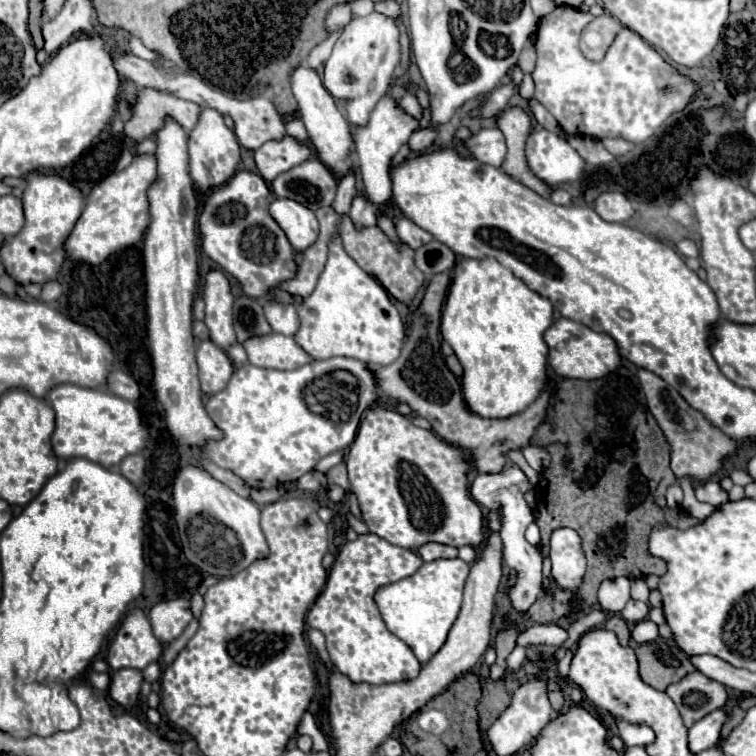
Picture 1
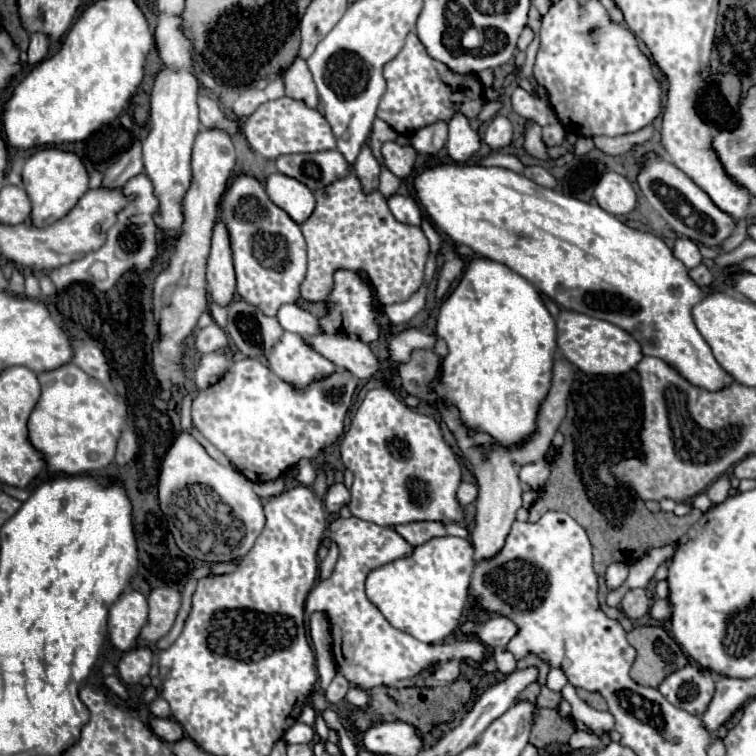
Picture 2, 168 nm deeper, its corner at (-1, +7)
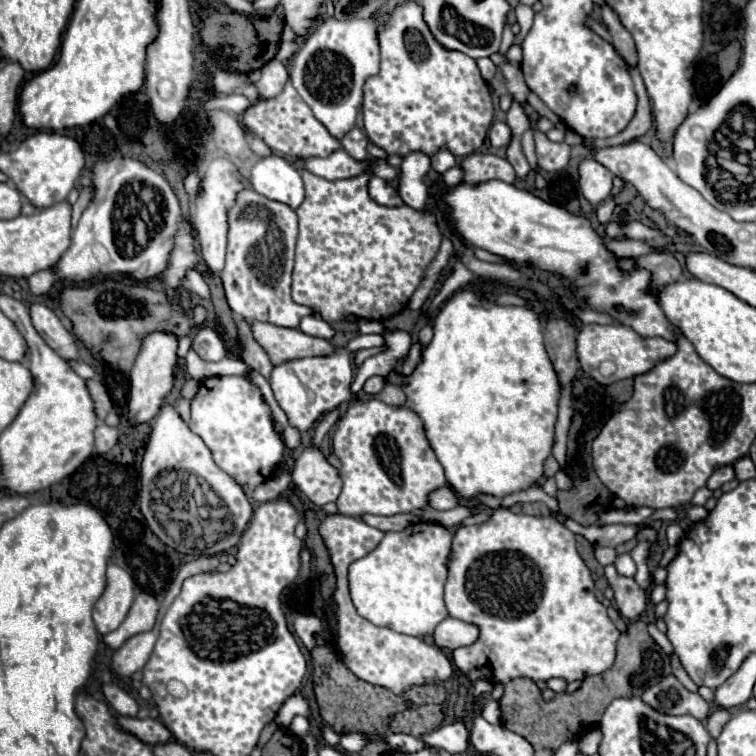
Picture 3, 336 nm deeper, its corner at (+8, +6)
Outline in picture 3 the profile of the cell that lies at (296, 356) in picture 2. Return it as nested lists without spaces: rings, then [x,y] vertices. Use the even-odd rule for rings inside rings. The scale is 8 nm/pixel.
[[[359,334],[351,340],[345,348],[333,346],[333,352],[329,356],[311,356],[301,360],[291,360],[285,364],[279,364],[271,372],[271,388],[277,404],[287,414],[289,426],[297,428],[299,432],[307,432],[313,428],[313,424],[319,420],[321,414],[333,410],[343,400],[349,398],[351,380],[353,380],[353,368],[351,368],[351,351],[379,347],[383,345],[384,338],[378,334]]]

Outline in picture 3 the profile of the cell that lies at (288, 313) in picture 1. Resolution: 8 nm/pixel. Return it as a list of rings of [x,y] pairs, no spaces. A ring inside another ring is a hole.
[[[305,316],[301,320],[301,326],[299,326],[301,332],[309,334],[309,336],[317,336],[317,338],[323,338],[323,340],[331,340],[335,336],[335,330],[331,328],[329,322],[317,318],[317,316]]]

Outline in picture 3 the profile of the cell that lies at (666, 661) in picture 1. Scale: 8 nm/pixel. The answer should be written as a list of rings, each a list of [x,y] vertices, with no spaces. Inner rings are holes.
[[[637,620],[629,624],[629,630],[625,634],[621,634],[617,642],[615,664],[603,674],[589,676],[581,684],[581,688],[571,694],[569,692],[555,694],[555,698],[547,702],[541,698],[541,690],[533,680],[517,678],[505,684],[505,694],[499,700],[501,722],[511,732],[517,732],[519,736],[523,736],[535,748],[535,752],[555,748],[559,746],[559,742],[579,740],[583,730],[591,730],[595,724],[599,724],[601,714],[611,700],[641,696],[647,688],[655,686],[669,674],[671,674],[669,656],[653,642],[653,638],[647,632],[645,622]],[[545,708],[551,710],[549,716],[545,716]]]

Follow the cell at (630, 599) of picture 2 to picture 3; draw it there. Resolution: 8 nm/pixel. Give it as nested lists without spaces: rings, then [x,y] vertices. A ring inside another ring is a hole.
[[[605,566],[605,578],[609,580],[609,586],[615,592],[615,604],[623,618],[635,620],[647,606],[647,592],[637,586],[633,578],[623,578],[617,574],[615,566]]]

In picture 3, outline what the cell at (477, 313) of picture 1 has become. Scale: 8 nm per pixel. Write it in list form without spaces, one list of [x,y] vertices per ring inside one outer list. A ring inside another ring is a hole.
[[[463,290],[463,292],[457,292],[453,294],[445,306],[441,308],[441,312],[437,314],[435,322],[433,322],[433,340],[429,342],[429,346],[423,348],[421,352],[421,360],[417,362],[415,370],[405,376],[397,370],[389,372],[389,376],[385,378],[389,384],[395,384],[399,386],[407,400],[405,400],[405,408],[411,408],[423,422],[423,430],[425,430],[425,436],[429,440],[429,446],[433,448],[437,460],[441,462],[443,470],[445,470],[445,478],[447,478],[447,484],[451,486],[451,490],[463,498],[463,500],[473,500],[477,498],[479,494],[489,494],[489,496],[497,496],[497,498],[505,498],[513,492],[521,492],[521,490],[527,490],[527,488],[533,488],[537,484],[537,480],[541,476],[545,476],[545,460],[551,456],[551,450],[553,450],[553,442],[555,442],[555,422],[557,422],[557,404],[559,404],[559,398],[561,398],[561,384],[559,384],[559,376],[545,352],[545,344],[543,344],[543,334],[541,334],[541,324],[539,324],[539,316],[527,308],[521,308],[521,306],[495,306],[493,302],[485,300],[485,298],[479,298],[475,292],[471,290]]]

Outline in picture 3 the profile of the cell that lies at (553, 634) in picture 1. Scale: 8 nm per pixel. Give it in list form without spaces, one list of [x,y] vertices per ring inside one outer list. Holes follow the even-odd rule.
[[[445,618],[435,626],[433,640],[435,646],[441,650],[453,650],[465,644],[473,644],[473,640],[477,640],[477,626],[465,624],[461,620]]]

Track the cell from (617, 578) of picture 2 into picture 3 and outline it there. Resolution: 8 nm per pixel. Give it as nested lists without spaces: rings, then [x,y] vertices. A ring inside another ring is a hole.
[[[595,548],[595,558],[601,566],[607,566],[607,564],[613,564],[615,560],[615,548]]]

